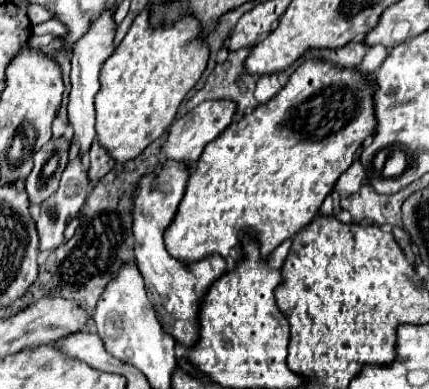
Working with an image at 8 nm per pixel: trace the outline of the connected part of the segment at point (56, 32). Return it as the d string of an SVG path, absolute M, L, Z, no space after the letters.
M49 20L45 24L39 24L39 26L33 26L33 34L53 34L53 36L61 36L63 40L67 38L67 26L59 20Z

